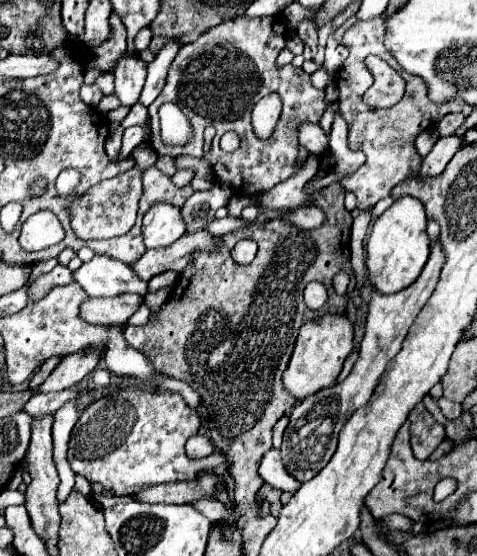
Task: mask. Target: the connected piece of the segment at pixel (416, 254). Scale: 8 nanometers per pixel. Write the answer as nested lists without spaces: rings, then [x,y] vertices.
[[[414,196],[398,198],[372,226],[372,234],[366,244],[366,266],[370,284],[382,292],[400,292],[408,288],[418,276],[430,256],[430,240],[426,234],[424,204]]]

